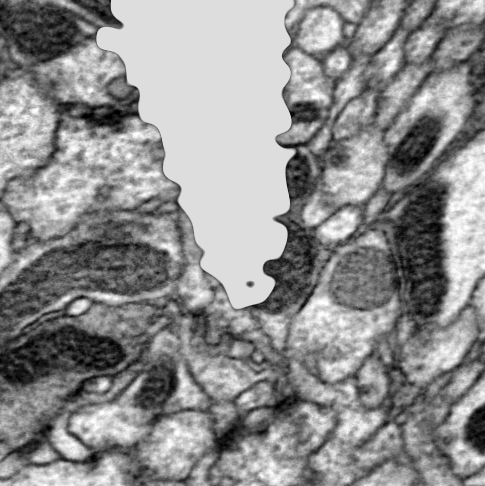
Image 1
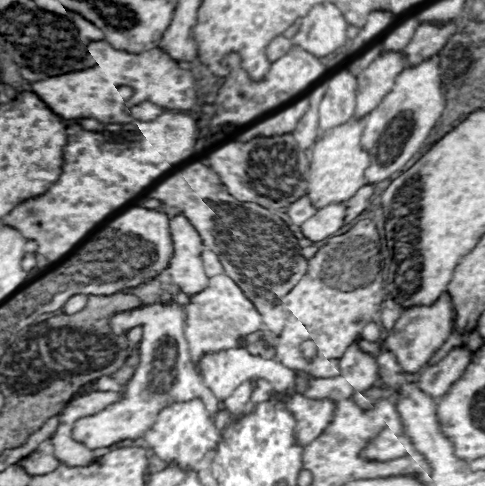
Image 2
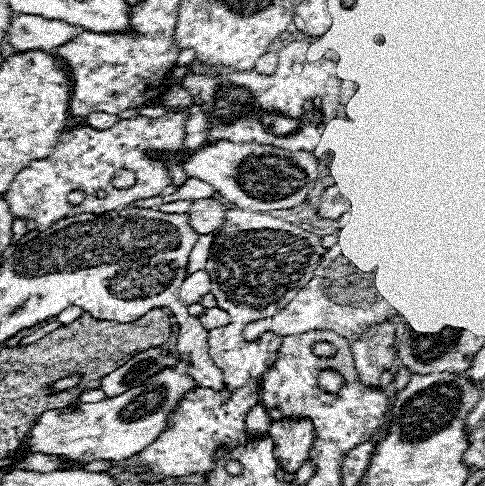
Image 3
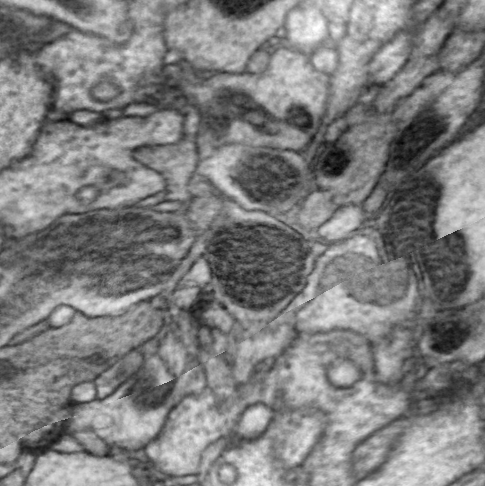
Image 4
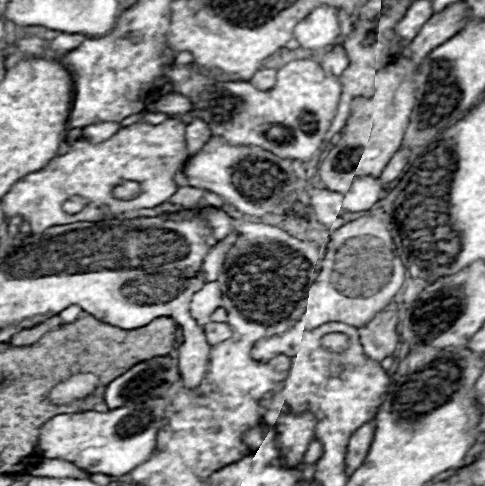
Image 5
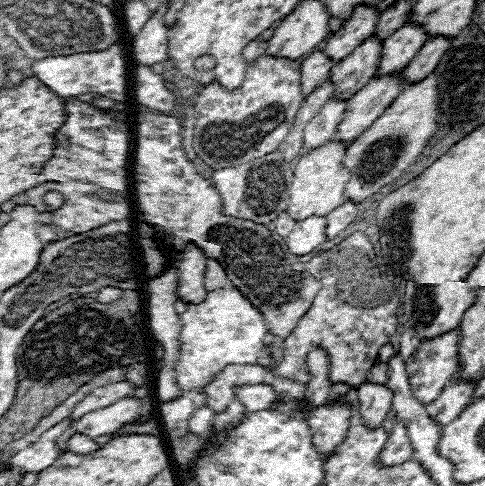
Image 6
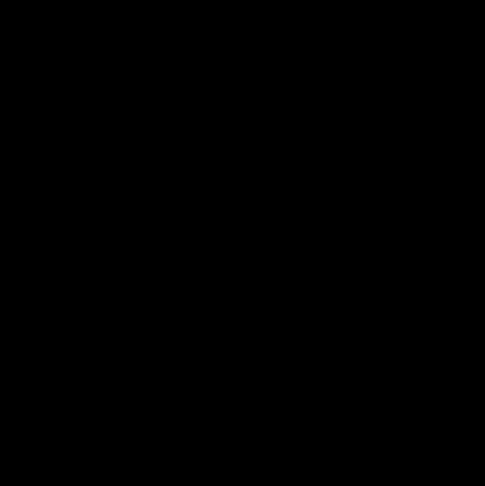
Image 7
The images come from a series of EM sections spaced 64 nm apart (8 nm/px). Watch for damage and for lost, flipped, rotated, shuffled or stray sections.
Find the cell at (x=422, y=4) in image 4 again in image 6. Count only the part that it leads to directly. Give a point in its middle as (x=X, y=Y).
(x=396, y=15)

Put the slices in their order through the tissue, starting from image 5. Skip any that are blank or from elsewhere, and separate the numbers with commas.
5, 3, 4, 1, 2, 6

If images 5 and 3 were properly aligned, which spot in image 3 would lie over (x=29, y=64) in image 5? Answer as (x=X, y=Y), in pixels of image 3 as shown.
(x=26, y=53)

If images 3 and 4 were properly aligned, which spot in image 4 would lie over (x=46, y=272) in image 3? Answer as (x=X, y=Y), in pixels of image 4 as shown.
(x=28, y=272)

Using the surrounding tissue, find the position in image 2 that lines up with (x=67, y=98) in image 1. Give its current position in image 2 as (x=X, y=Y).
(x=77, y=114)

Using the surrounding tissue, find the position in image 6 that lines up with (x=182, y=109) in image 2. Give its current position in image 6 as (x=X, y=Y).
(x=163, y=110)

